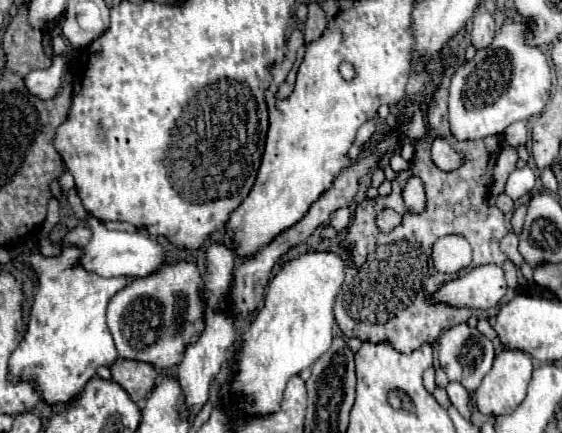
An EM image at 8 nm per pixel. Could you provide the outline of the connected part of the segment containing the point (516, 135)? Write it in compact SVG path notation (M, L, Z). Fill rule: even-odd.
M516 122L516 124L510 124L510 126L504 130L504 146L514 146L514 148L518 148L520 159L525 162L528 161L526 142L528 142L526 122Z

